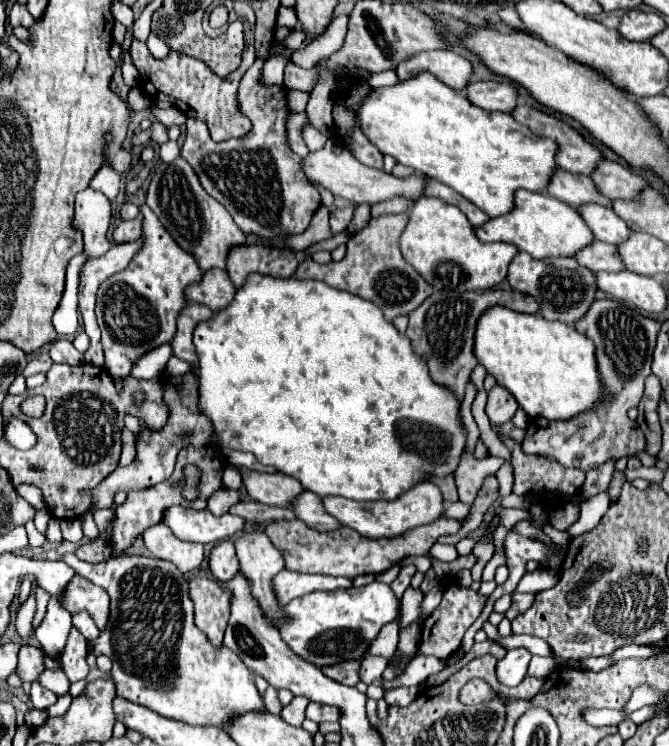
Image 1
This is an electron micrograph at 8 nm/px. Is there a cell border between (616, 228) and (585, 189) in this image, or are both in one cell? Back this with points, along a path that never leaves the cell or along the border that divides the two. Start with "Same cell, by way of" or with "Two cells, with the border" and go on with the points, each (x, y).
Two cells, with the border (577, 208), (582, 207), (582, 205), (588, 203), (597, 203), (602, 204), (604, 207), (611, 207)

